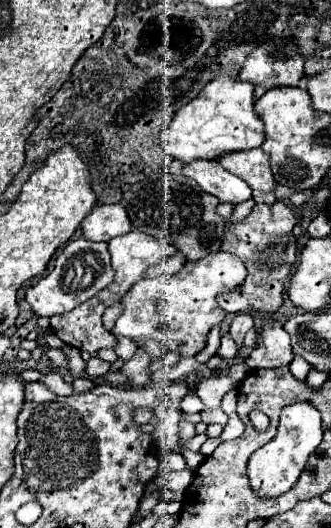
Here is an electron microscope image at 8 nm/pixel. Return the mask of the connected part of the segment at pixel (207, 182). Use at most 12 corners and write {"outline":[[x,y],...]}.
{"outline":[[192,161],[182,175],[206,193],[238,205],[252,197],[250,185],[218,161]]}

